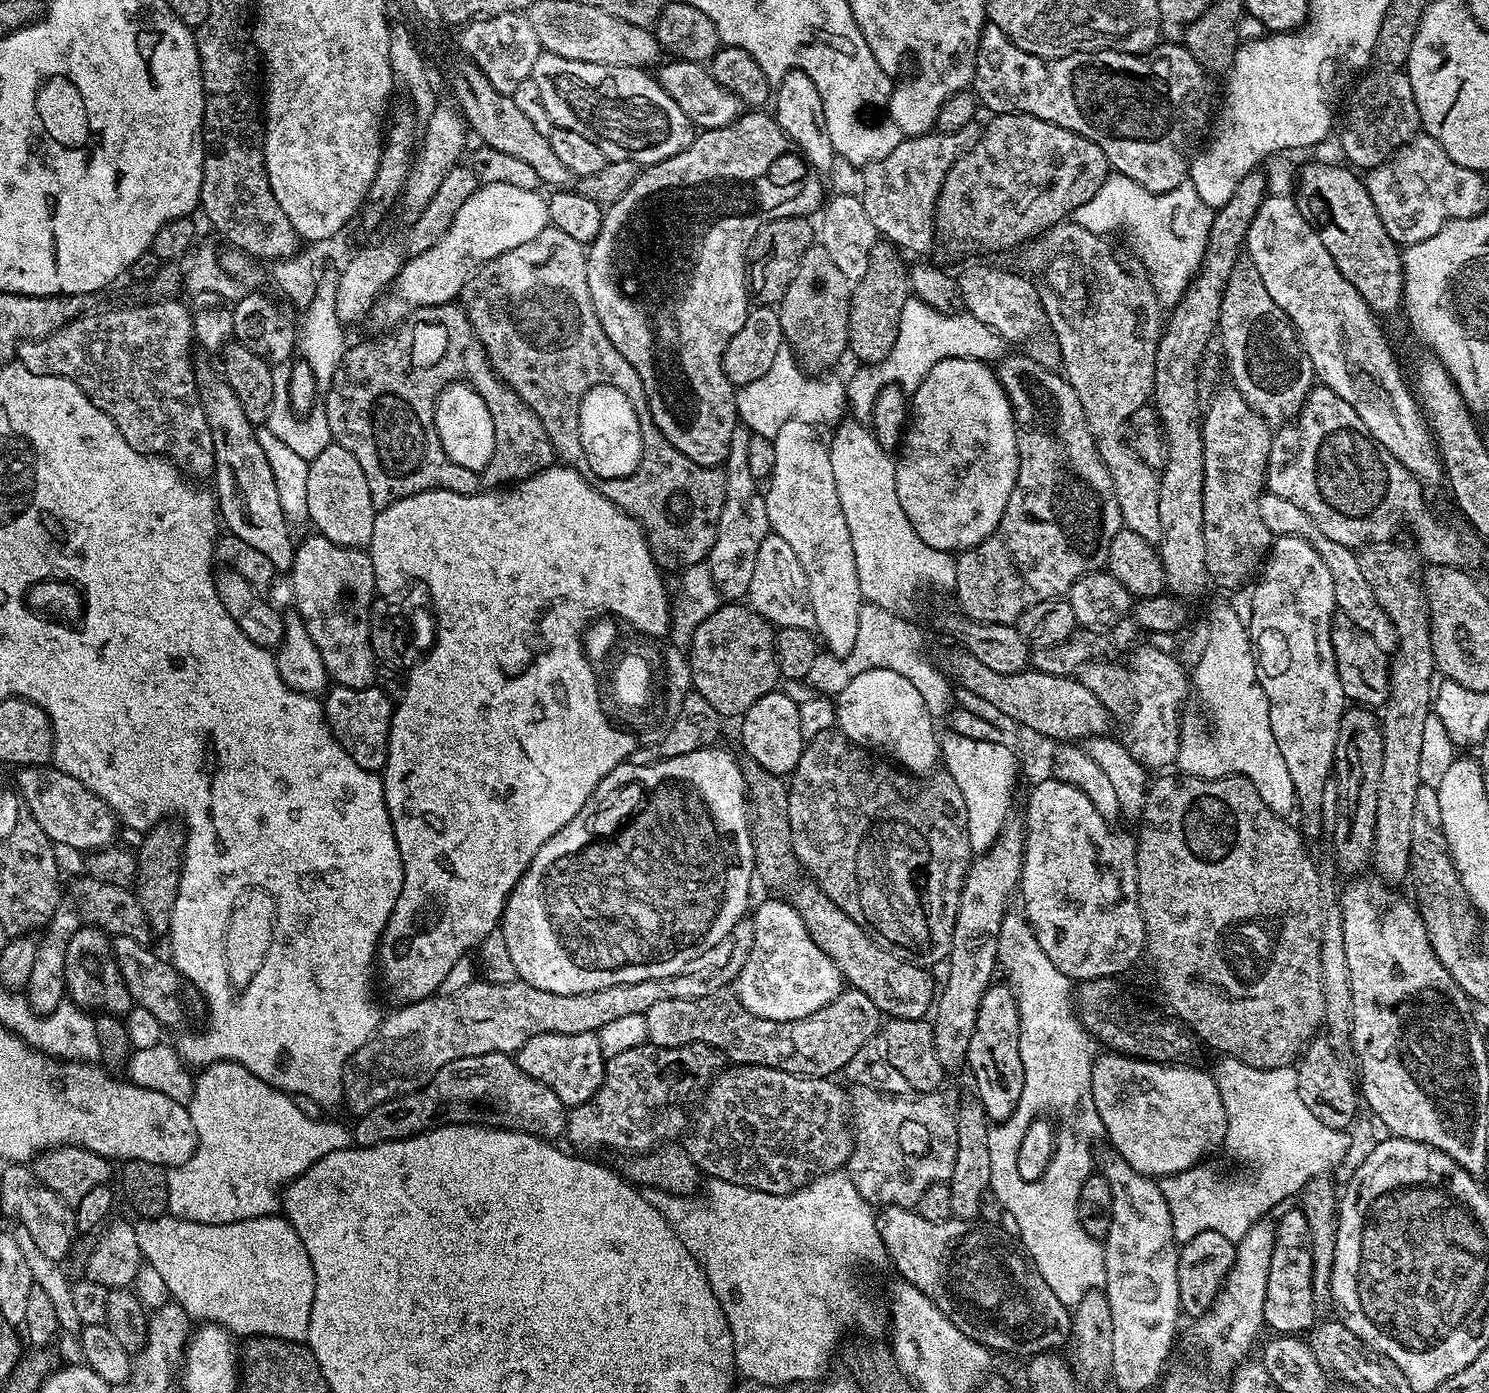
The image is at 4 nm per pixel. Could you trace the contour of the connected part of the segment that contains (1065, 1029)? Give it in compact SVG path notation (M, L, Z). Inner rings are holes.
M1009 911L1002 922L998 964L1003 971L1004 968L1008 971L1006 980L1016 996L1020 1014L1024 1085L1022 1098L1012 1117L999 1121L989 1130L989 1186L991 1195L996 1195L997 1202L1004 1204L1005 1210L1012 1215L1031 1267L1044 1279L1044 1284L1054 1290L1058 1302L1075 1306L1086 1298L1086 1294L1103 1289L1106 1282L1104 1245L1090 1238L1090 1234L1082 1230L1082 1222L1078 1222L1078 1194L1082 1182L1094 1172L1092 1143L1106 1132L1092 1093L1098 1042L1076 1015L1073 981L1046 958L1046 950L1038 946L1031 924L1016 912ZM1043 1112L1060 1115L1060 1125L1056 1128L1060 1148L1053 1150L1044 1173L1037 1180L1023 1180L1020 1177L1020 1147L1036 1116Z

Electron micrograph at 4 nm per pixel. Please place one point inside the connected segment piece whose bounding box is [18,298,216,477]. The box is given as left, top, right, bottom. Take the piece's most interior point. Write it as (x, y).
(135, 364)

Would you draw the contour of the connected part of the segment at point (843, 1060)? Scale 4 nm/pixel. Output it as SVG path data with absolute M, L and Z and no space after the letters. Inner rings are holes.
M844 990L837 1000L832 1004L826 1005L824 1009L818 1010L817 1013L810 1014L809 1017L804 1017L798 1021L767 1021L766 1018L755 1017L754 1014L746 1010L742 1002L735 994L725 994L724 992L715 992L710 994L706 998L698 998L697 1000L671 1000L670 1002L658 1002L655 1006L650 1006L650 1010L644 1013L646 1018L646 1026L644 1031L646 1033L646 1040L649 1044L657 1044L663 1048L677 1048L678 1046L686 1046L687 1044L705 1044L711 1048L716 1048L720 1052L724 1053L725 1057L733 1065L752 1065L756 1064L759 1067L774 1067L778 1070L789 1071L790 1074L810 1077L831 1077L839 1070L847 1069L848 1063L854 1058L854 1054L858 1054L858 1050L867 1040L872 1039L877 1035L882 1028L882 1014L878 1010L878 1006L874 1006L874 1002L870 1002L870 998L866 998L866 994L855 990Z

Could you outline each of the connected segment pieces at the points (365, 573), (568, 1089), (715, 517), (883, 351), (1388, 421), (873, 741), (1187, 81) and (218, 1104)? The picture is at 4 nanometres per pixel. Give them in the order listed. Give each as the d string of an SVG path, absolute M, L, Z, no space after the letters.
M311 534L304 541L295 545L296 553L292 559L292 567L290 575L292 575L292 596L296 599L295 611L303 620L306 630L310 634L310 638L314 638L314 646L318 646L318 650L322 654L322 660L326 666L329 677L341 688L370 688L373 687L374 681L378 676L378 661L372 643L370 642L370 614L372 613L372 601L377 599L378 593L376 590L376 575L374 574L374 566L372 565L371 555L364 548L347 548L342 545L335 545L326 537L319 534Z
M595 1032L582 1034L538 1034L530 1038L514 1054L516 1065L532 1080L542 1082L558 1094L565 1106L575 1106L594 1098L594 1094L604 1081L604 1045L601 1037Z
M546 227L542 234L538 234L538 238L530 238L530 242L522 242L522 246L506 250L506 254L486 262L468 279L468 320L497 376L510 386L510 390L514 390L514 394L518 394L518 398L522 398L522 402L526 402L526 406L530 406L530 410L534 410L534 414L538 414L538 422L542 422L554 446L557 461L573 468L575 472L581 472L583 476L593 475L584 456L579 434L579 408L583 396L592 387L605 384L617 387L630 400L644 440L641 462L631 479L597 479L595 485L602 498L610 498L614 506L640 524L656 565L665 573L680 574L690 566L707 561L708 551L714 546L716 527L722 518L722 506L726 502L726 478L720 468L707 468L698 466L698 462L690 462L690 458L678 451L652 421L644 387L634 366L630 366L630 362L618 354L614 342L606 338L606 330L602 330L598 314L594 314L590 282L586 282L587 261L585 245L574 242L574 238L562 234L562 230Z
M878 242L870 251L870 264L866 269L866 274L853 283L850 318L848 319L848 352L856 355L860 359L861 365L880 364L890 354L890 350L898 338L898 322L902 318L902 306L906 306L906 302L910 298L910 270L906 264L904 266L903 258L905 259L901 249L896 245Z
M1265 195L1250 226L1246 256L1262 274L1262 282L1266 282L1270 298L1274 298L1274 302L1278 302L1278 306L1282 306L1284 313L1292 319L1292 325L1296 327L1296 333L1300 335L1300 341L1304 343L1304 349L1310 358L1312 369L1316 371L1316 380L1323 387L1334 390L1334 394L1338 394L1342 402L1350 402L1350 406L1354 406L1354 411L1358 413L1358 418L1366 422L1366 430L1370 430L1373 438L1383 448L1390 450L1390 454L1394 454L1394 458L1398 458L1398 462L1402 462L1402 466L1406 466L1406 470L1410 470L1417 480L1425 485L1436 484L1439 480L1441 483L1442 461L1432 430L1428 427L1409 381L1407 384L1400 373L1400 364L1380 329L1381 321L1377 313L1364 301L1362 294L1358 294L1358 290L1350 286L1350 282L1342 276L1342 270L1334 266L1330 250L1322 246L1322 238L1318 238L1310 222L1302 218L1295 199L1291 195L1272 195Z
M886 669L868 670L854 678L834 701L835 727L852 743L881 753L889 752L884 754L891 757L901 769L913 774L931 773L941 763L937 725L927 712L921 694L901 674Z
M988 22L985 23L984 28L980 32L980 41L978 42L978 50L976 51L976 65L974 66L970 88L977 101L983 107L985 104L989 108L989 113L1021 112L1022 114L1030 114L1034 118L1042 118L1046 122L1057 124L1071 132L1077 132L1079 136L1085 136L1086 139L1094 142L1104 151L1109 165L1119 175L1138 182L1143 188L1151 192L1169 192L1189 179L1193 159L1201 147L1206 133L1209 131L1210 117L1214 112L1214 104L1212 108L1212 92L1208 89L1208 80L1210 80L1209 73L1205 72L1204 67L1188 53L1187 48L1180 42L1161 43L1159 46L1153 48L1152 51L1145 52L1142 56L1115 52L1114 50L1102 50L1101 52L1075 52L1057 60L1044 60L1041 56L1035 56L1018 46L1014 46L1014 42L1010 42L1008 36L1002 34L1002 30L998 30L998 26L994 26L991 22Z
M220 1060L217 1064L207 1065L201 1072L204 1073L195 1077L196 1089L192 1095L192 1101L186 1105L196 1131L196 1153L182 1166L168 1172L168 1212L177 1216L180 1220L202 1222L203 1224L229 1224L230 1222L242 1222L246 1218L277 1215L282 1208L282 1190L287 1188L293 1180L297 1180L306 1170L310 1170L316 1162L326 1158L326 1154L334 1154L338 1150L353 1147L352 1128L349 1125L339 1124L336 1120L315 1120L314 1117L307 1116L295 1104L297 1101L289 1093L270 1086L265 1080L254 1075L246 1066L235 1064L233 1060Z

